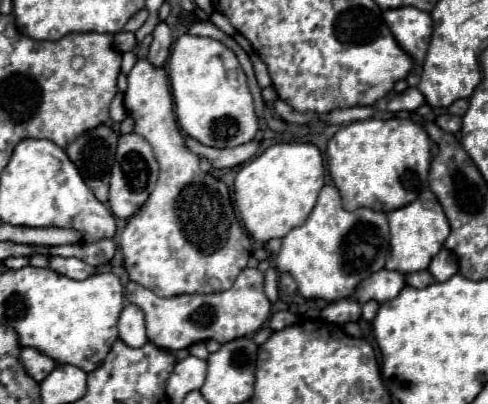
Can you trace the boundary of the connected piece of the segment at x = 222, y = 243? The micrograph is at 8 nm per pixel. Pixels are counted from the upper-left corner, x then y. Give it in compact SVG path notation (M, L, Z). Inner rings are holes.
M137 57L135 67L127 75L123 103L127 115L135 123L135 133L151 143L153 153L161 165L155 191L149 195L149 201L145 201L145 205L129 219L121 233L121 251L129 279L143 285L145 289L151 289L159 297L173 297L177 293L217 293L229 289L241 269L247 267L253 241L235 217L227 185L209 173L203 173L199 169L199 157L187 149L185 135L179 129L173 113L173 97L165 67L155 67L147 57Z

